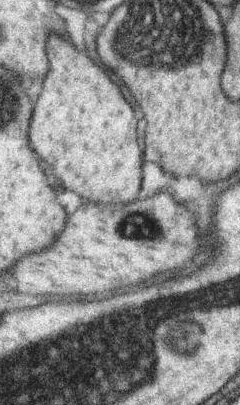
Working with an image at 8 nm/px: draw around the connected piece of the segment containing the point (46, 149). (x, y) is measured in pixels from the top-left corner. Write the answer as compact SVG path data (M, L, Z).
M54 33L52 42L48 42L48 50L52 50L52 72L48 76L44 94L41 94L36 106L34 122L32 122L32 146L40 150L60 176L64 190L80 192L85 202L104 203L107 205L130 204L138 202L144 182L145 151L140 146L138 136L138 118L134 106L126 100L120 84L100 68L90 56L80 52L72 41L63 39Z

